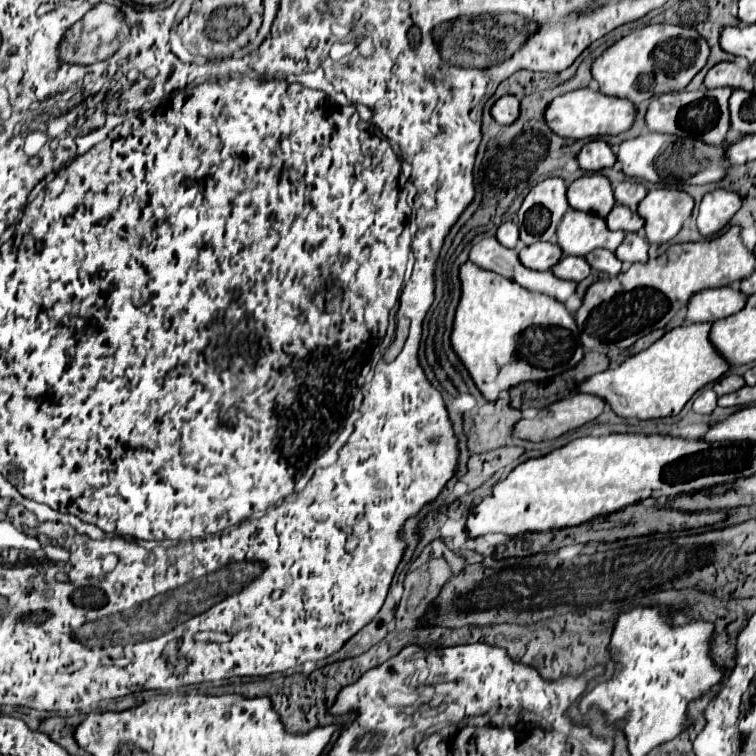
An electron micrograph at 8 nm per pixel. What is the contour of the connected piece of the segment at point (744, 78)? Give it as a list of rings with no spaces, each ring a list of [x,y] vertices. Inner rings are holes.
[[[721,62],[707,72],[705,86],[707,88],[729,86],[729,88],[743,88],[743,90],[751,92],[753,90],[753,74],[751,74],[751,70],[745,70],[735,62]]]

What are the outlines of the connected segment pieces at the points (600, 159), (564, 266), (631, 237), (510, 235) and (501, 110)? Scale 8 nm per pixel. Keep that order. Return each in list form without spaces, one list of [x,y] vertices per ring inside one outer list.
[[[593,140],[583,146],[579,154],[579,166],[587,172],[597,172],[603,168],[611,168],[617,162],[611,146],[603,140]]]
[[[565,256],[561,262],[557,262],[553,266],[553,274],[557,278],[565,278],[565,280],[575,280],[575,282],[581,282],[589,276],[591,272],[591,266],[587,264],[585,258],[581,256]]]
[[[633,232],[633,234],[625,234],[625,240],[621,242],[621,246],[617,248],[617,258],[621,262],[647,262],[647,250],[649,250],[649,242],[641,232]]]
[[[505,222],[499,226],[497,230],[497,240],[505,246],[505,248],[515,248],[519,242],[519,228],[513,222]]]
[[[503,96],[491,108],[491,116],[499,124],[513,124],[519,118],[519,104],[521,102],[519,102],[517,96]]]

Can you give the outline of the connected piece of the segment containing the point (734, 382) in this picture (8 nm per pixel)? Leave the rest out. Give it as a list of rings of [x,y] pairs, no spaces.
[[[729,374],[729,376],[723,376],[721,380],[717,380],[717,382],[713,384],[713,390],[717,392],[717,396],[723,396],[723,394],[731,394],[731,392],[743,388],[743,386],[745,386],[745,380],[743,380],[741,376]]]

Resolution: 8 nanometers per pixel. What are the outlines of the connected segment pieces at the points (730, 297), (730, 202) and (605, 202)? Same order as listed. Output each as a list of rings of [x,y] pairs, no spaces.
[[[737,286],[701,290],[687,306],[687,322],[715,322],[745,308],[747,296]]]
[[[717,188],[703,196],[699,214],[697,214],[697,228],[703,236],[713,236],[723,230],[733,214],[741,208],[741,196],[731,190]]]
[[[601,174],[581,176],[575,182],[571,182],[571,186],[567,188],[567,198],[571,208],[597,214],[601,218],[607,218],[615,204],[611,184]]]

